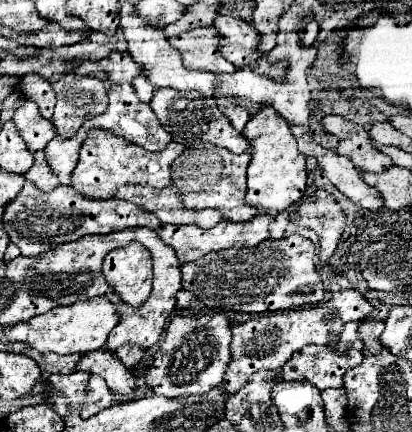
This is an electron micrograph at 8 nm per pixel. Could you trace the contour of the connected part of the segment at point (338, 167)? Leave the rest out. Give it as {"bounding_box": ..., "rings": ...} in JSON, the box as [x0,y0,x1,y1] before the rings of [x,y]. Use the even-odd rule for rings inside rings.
{"bounding_box":[298,133,384,211],"rings":[[[308,133],[298,137],[298,149],[310,157],[316,159],[320,169],[326,173],[326,177],[356,205],[360,205],[366,211],[380,211],[384,209],[384,199],[376,187],[370,187],[364,183],[360,171],[354,167],[354,163],[348,157],[336,155],[334,151],[328,151],[320,147]]]}

